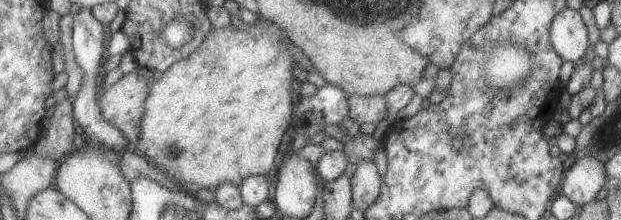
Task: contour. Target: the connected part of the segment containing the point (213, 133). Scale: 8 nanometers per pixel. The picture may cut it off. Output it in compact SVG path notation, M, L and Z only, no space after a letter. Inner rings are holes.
M261 16L244 29L238 30L234 25L214 27L192 56L173 64L161 79L151 81L137 151L171 180L183 184L192 195L201 188L215 191L227 182L241 187L249 176L269 174L275 168L283 136L295 118L293 81L296 78L292 69L296 62L289 54L289 44L291 48L296 46L291 36L287 36L287 30Z

